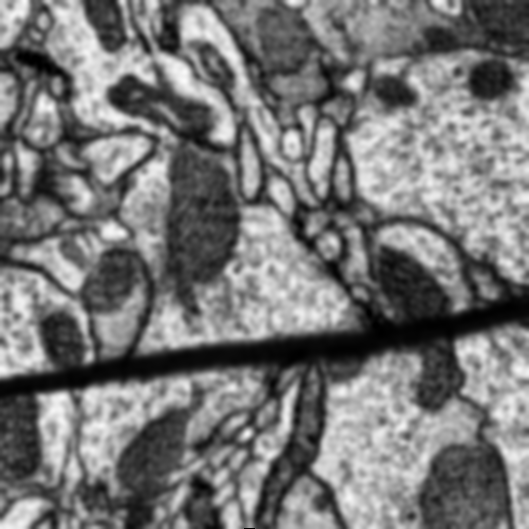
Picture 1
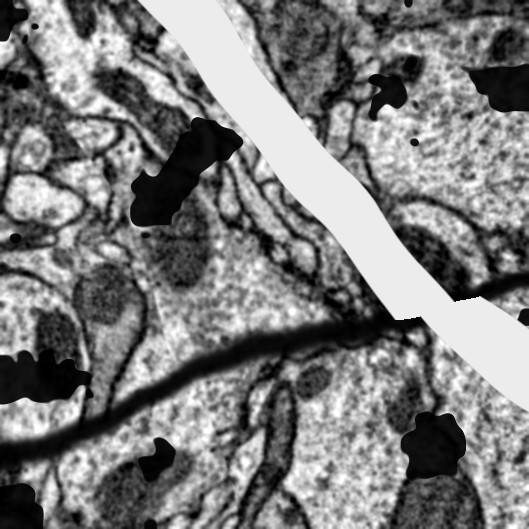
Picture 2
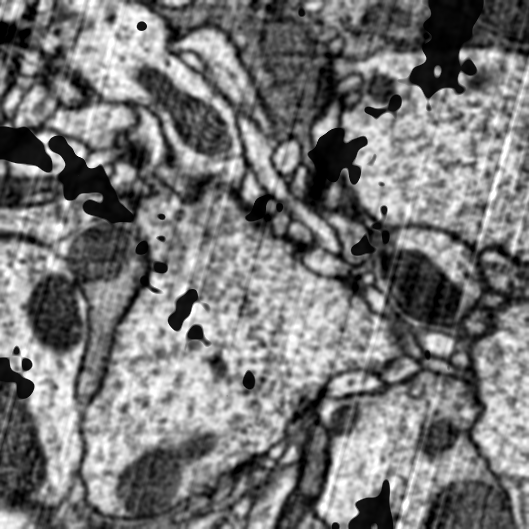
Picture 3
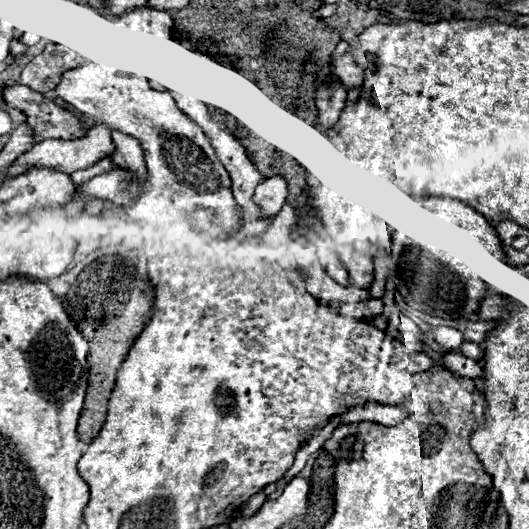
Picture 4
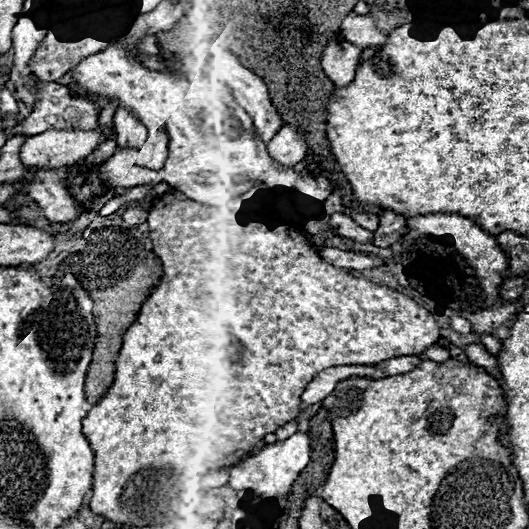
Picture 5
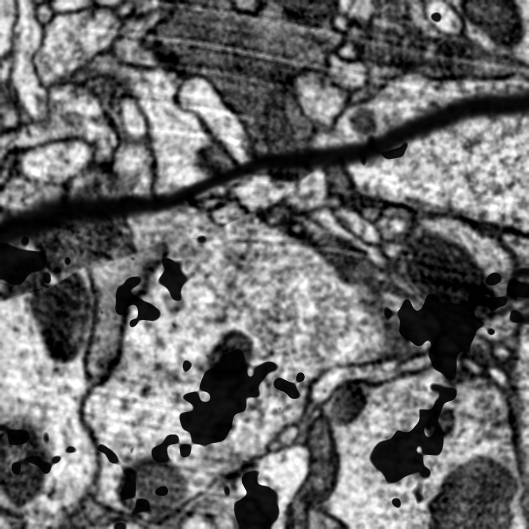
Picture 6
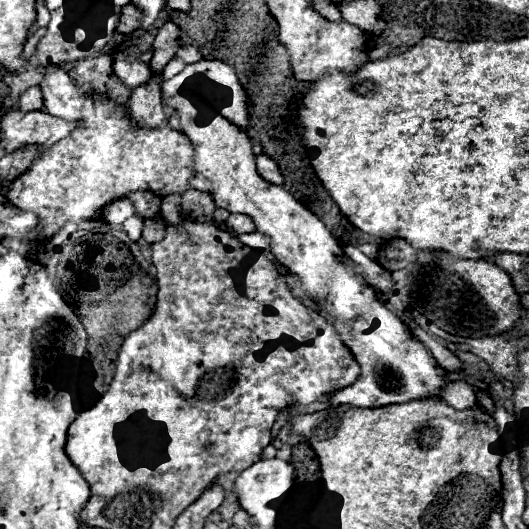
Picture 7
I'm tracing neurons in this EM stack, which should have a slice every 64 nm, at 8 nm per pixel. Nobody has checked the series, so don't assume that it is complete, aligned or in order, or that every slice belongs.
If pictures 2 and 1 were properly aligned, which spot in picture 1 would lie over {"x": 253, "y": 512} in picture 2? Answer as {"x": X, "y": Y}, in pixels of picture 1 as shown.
{"x": 280, "y": 494}

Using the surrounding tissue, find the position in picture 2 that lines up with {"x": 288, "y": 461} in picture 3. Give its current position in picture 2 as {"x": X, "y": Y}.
{"x": 253, "y": 437}

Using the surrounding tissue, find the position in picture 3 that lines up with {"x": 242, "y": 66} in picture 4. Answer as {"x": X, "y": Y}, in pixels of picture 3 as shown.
{"x": 241, "y": 63}

